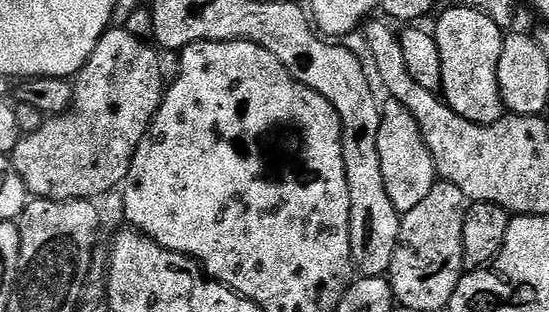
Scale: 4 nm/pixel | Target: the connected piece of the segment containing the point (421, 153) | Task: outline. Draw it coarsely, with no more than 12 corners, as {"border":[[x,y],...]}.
{"border":[[397,101],[382,103],[385,192],[407,214],[437,181],[433,156]]}

